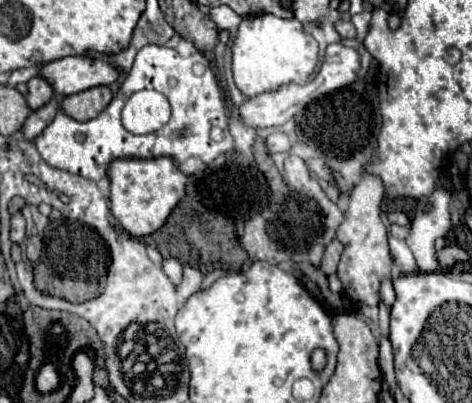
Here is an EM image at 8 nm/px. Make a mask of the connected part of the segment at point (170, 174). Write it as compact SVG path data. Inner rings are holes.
M171 157L115 159L111 161L107 175L111 181L111 213L133 237L147 237L155 233L185 195L187 175L179 171Z

